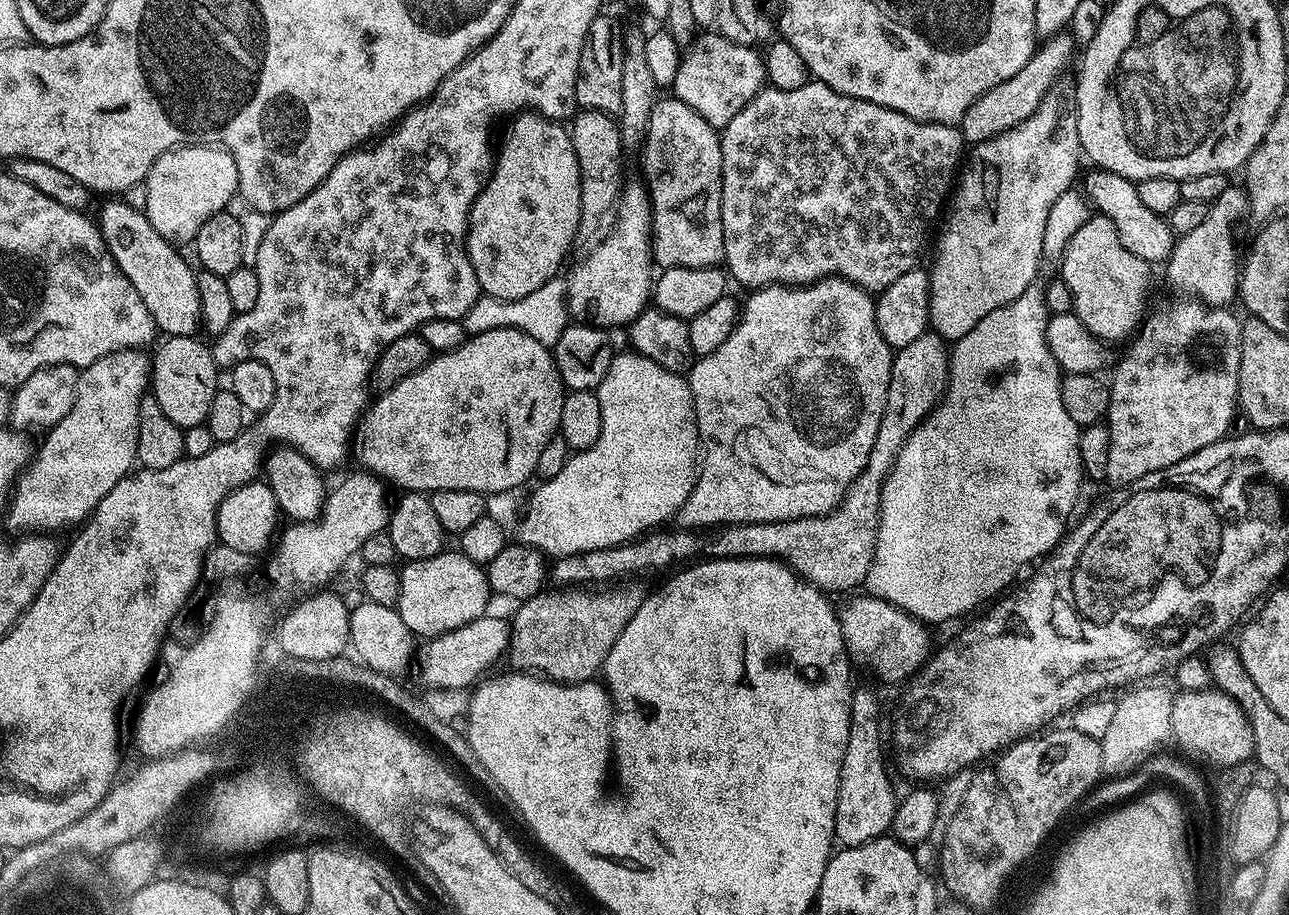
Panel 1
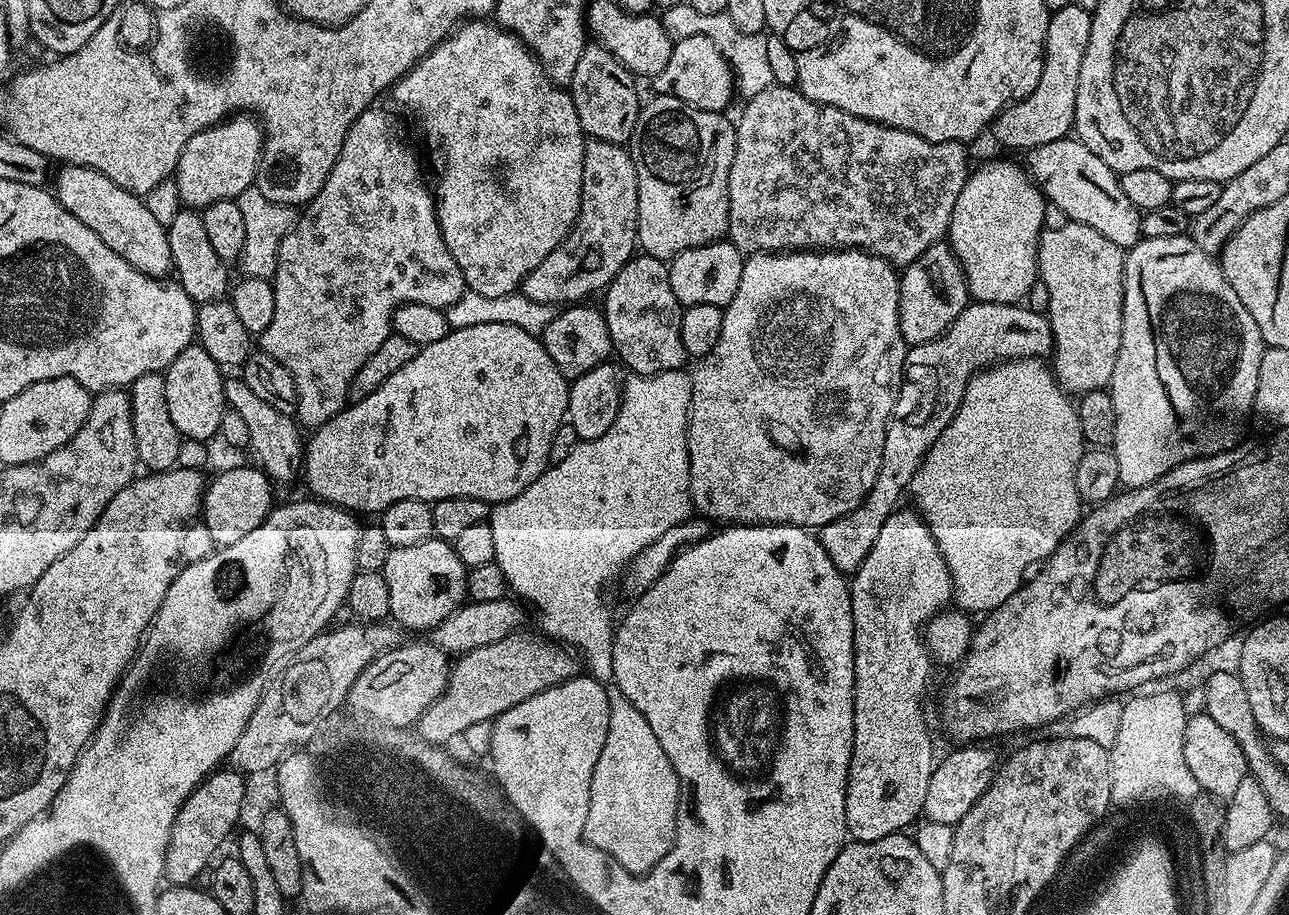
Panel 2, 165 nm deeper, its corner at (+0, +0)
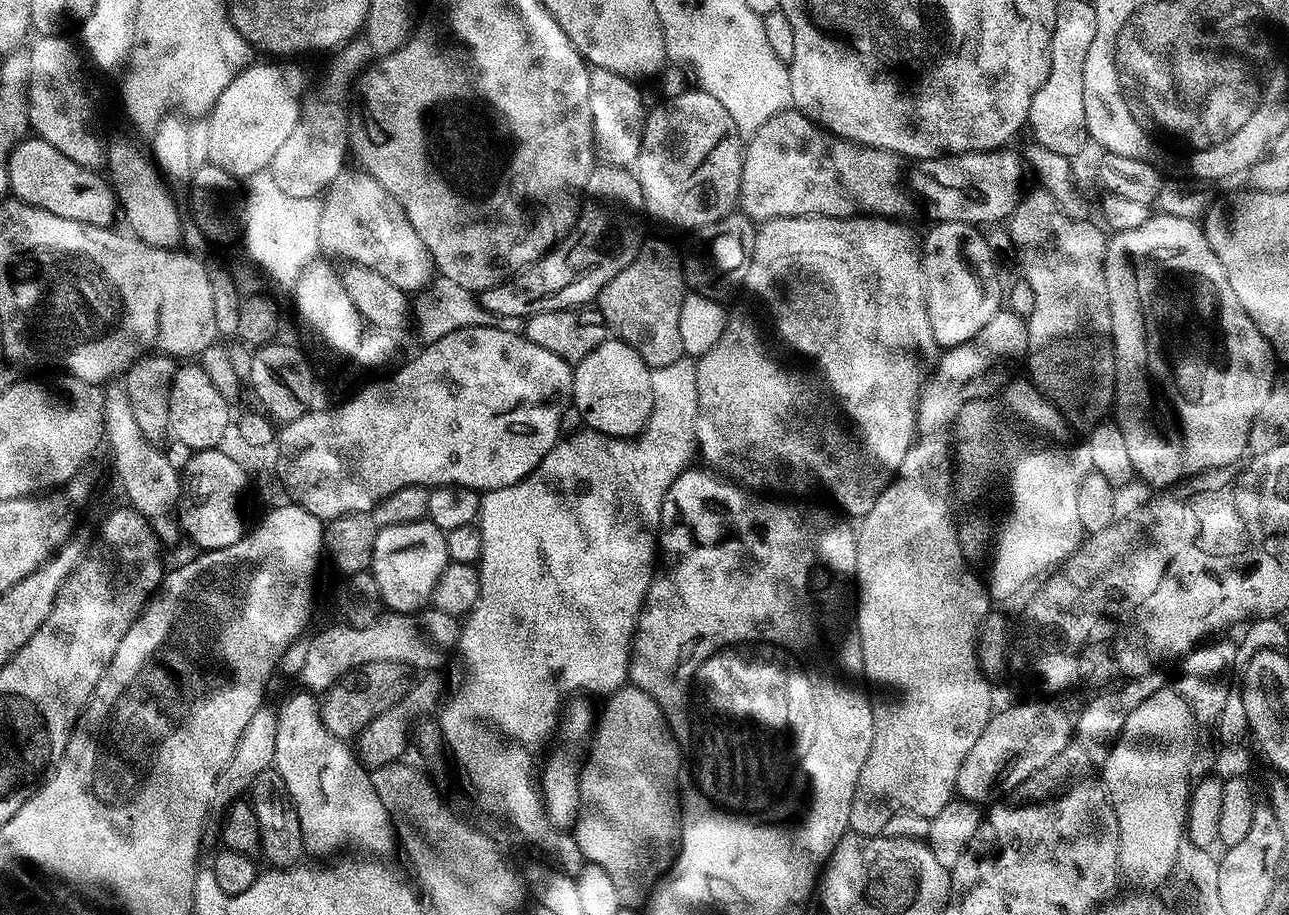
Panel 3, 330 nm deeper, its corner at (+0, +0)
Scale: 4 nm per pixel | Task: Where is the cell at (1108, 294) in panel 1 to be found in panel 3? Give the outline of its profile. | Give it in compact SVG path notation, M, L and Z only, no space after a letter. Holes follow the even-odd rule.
M1037 187L1037 192L1028 191L1021 195L1016 209L1013 210L1011 216L1006 221L1008 227L1008 236L1012 239L1012 244L1016 247L1016 256L1020 259L1019 275L1026 282L1030 282L1030 287L1034 290L1034 314L1030 314L1028 322L1028 354L1026 357L1026 365L1028 364L1027 375L1030 377L1031 383L1035 384L1037 392L1048 397L1051 403L1055 404L1059 412L1064 415L1065 420L1073 429L1084 428L1090 430L1095 424L1101 423L1105 419L1104 416L1109 415L1110 409L1113 407L1116 399L1116 354L1112 350L1112 319L1110 318L1110 294L1106 290L1106 270L1104 269L1104 259L1106 258L1106 250L1108 249L1108 240L1106 232L1099 223L1092 224L1091 219L1075 220L1067 217L1066 214L1056 204L1056 200L1047 189Z

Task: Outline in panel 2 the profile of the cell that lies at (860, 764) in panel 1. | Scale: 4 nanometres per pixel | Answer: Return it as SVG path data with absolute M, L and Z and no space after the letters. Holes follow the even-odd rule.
M911 507L903 508L892 512L890 518L886 518L877 540L874 541L874 546L870 546L870 554L866 554L866 558L862 558L862 566L856 568L850 580L852 617L854 618L854 742L852 743L848 785L846 786L846 826L848 835L853 841L874 842L878 838L894 836L911 829L924 811L926 786L930 786L930 774L938 760L938 756L932 753L932 736L928 733L927 722L924 721L924 691L928 688L928 679L932 676L934 661L926 647L922 629L937 612L945 611L953 603L952 579L942 550L938 550L938 542L934 538L934 534L930 534L924 517Z

